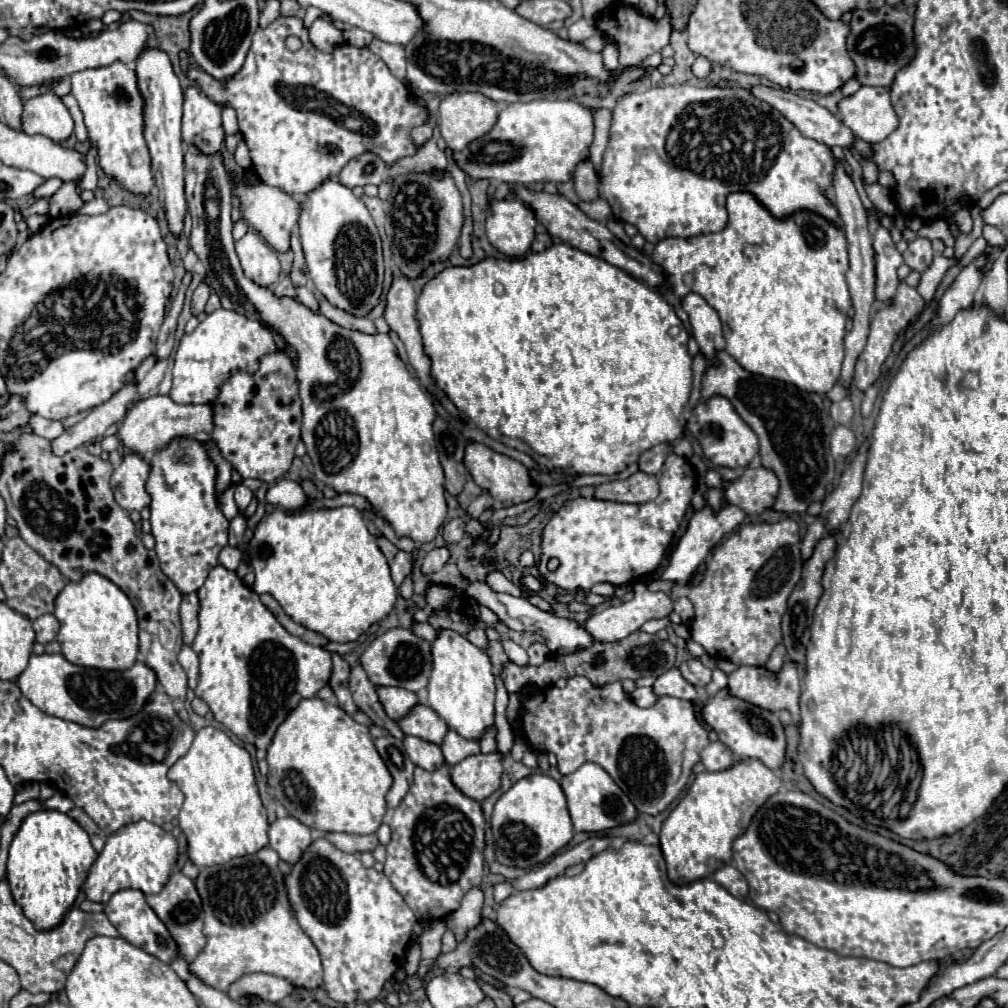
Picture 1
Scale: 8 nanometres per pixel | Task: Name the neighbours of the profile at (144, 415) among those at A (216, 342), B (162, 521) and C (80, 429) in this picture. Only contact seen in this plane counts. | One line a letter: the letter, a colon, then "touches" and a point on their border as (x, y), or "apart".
A: touches (186, 403)
B: touches (172, 440)
C: touches (123, 418)

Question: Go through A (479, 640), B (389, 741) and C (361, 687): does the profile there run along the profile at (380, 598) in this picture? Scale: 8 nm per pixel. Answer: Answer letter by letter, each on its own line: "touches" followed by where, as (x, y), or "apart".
A: apart
B: apart
C: apart

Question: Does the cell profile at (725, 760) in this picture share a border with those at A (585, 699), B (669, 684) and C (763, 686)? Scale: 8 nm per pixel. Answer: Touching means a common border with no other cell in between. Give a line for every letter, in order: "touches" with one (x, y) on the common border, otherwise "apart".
A: touches (701, 752)
B: apart
C: apart

